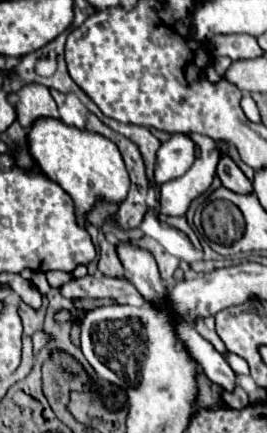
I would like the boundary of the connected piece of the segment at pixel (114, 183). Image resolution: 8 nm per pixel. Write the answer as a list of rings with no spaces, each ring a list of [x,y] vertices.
[[[39,119],[29,135],[29,153],[41,167],[41,171],[61,185],[75,205],[75,219],[79,225],[85,225],[87,213],[93,209],[97,201],[105,203],[121,203],[129,191],[129,175],[117,145],[103,135],[79,131],[77,127],[65,125],[57,119]]]

